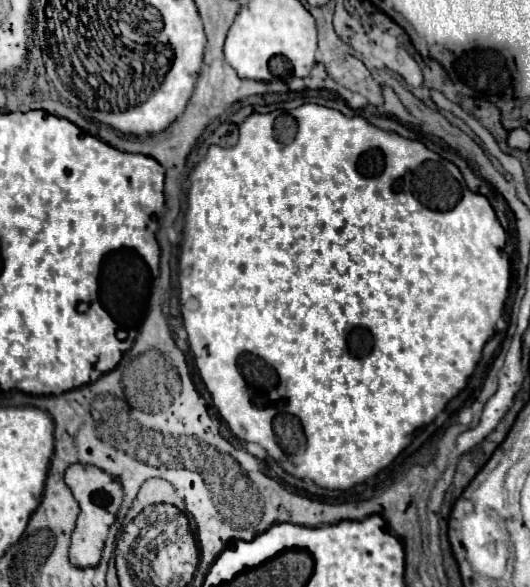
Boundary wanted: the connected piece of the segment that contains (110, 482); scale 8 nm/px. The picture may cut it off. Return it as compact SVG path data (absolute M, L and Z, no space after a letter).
M71 464L65 472L65 484L71 488L75 500L81 506L81 514L77 518L77 526L73 530L71 538L71 548L69 548L69 558L73 566L87 568L87 566L97 566L101 560L103 544L109 532L109 526L115 522L117 510L123 502L123 488L119 480L95 466L85 466L85 464Z

